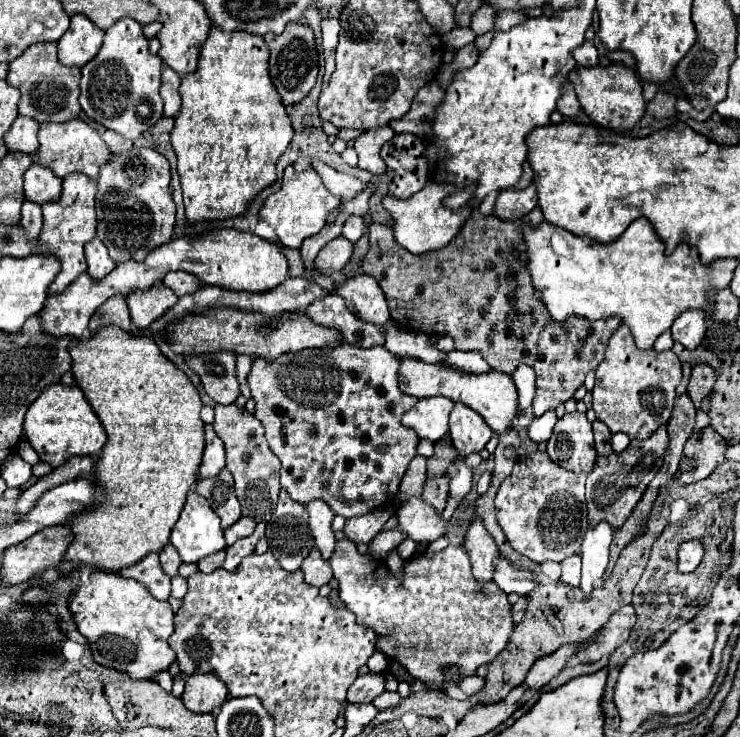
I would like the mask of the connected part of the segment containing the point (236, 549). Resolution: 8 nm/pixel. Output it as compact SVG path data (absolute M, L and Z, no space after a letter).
M257 523L257 527L251 533L251 537L243 537L243 539L235 541L231 547L227 547L227 557L225 557L223 569L235 571L237 565L241 563L241 559L247 557L247 555L251 555L255 551L255 545L257 545L257 541L261 537L265 537L265 523Z

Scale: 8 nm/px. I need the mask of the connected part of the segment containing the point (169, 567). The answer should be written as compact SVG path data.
M167 543L167 545L161 549L159 557L161 557L161 567L163 567L163 571L165 571L167 575L175 577L177 571L179 571L179 565L183 563L181 557L179 557L179 553L175 551L175 547L171 547L171 545Z

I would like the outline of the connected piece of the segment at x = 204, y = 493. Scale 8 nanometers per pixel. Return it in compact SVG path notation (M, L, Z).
M223 469L215 477L199 479L195 491L213 505L215 513L221 519L223 529L227 529L229 525L233 525L241 517L241 505L235 497L231 473L227 473L227 469Z

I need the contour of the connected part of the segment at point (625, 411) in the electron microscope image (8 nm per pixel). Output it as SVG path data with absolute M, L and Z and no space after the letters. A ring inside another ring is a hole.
M621 325L613 337L609 339L609 345L605 349L605 359L595 369L597 381L593 387L593 409L597 413L597 419L603 421L611 433L625 433L629 439L647 439L659 425L665 425L673 411L675 401L675 387L681 383L683 371L681 361L673 351L655 351L655 349L639 349L633 341L633 335L627 325Z

